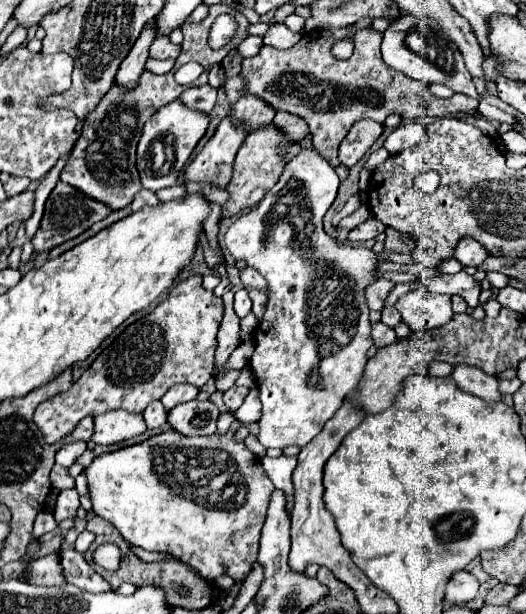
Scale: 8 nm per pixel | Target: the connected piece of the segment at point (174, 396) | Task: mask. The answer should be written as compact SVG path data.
M175 384L175 386L171 386L171 388L163 394L161 402L163 402L163 406L165 406L167 410L171 410L171 408L175 408L175 406L181 404L181 402L189 402L189 400L197 398L197 394L199 394L199 388L193 386L193 384Z

